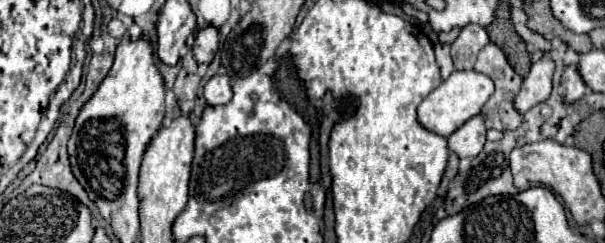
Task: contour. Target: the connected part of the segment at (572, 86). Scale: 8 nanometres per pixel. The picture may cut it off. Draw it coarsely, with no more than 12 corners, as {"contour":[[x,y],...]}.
{"contour":[[576,66],[564,70],[564,102],[578,102],[586,92]]}

